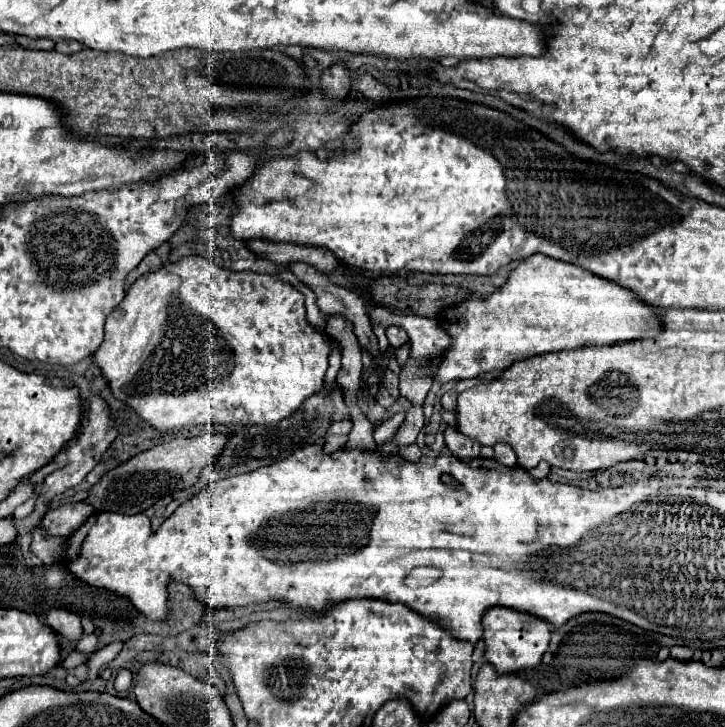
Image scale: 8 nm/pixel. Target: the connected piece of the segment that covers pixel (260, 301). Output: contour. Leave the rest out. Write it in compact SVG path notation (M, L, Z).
M181 257L175 263L167 263L157 271L143 273L127 291L125 299L107 315L105 319L105 339L93 355L93 363L101 369L103 379L107 381L115 399L133 407L135 413L157 431L171 431L187 425L275 425L291 417L311 395L323 391L323 377L329 367L331 349L339 343L325 335L321 329L313 327L305 317L305 297L293 289L289 283L277 279L275 275L259 275L253 271L231 271L217 267L205 257Z

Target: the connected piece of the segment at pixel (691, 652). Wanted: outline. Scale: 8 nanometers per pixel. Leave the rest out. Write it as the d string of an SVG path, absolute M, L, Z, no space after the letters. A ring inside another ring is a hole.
M675 645L675 647L671 647L671 657L673 659L681 659L681 661L685 661L685 659L695 659L695 649L691 649L691 647L685 647L685 645Z

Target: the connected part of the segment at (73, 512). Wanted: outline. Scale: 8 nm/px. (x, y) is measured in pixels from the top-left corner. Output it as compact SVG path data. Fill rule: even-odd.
M85 501L65 504L57 509L49 509L43 517L43 523L49 527L49 531L61 531L61 535L71 535L91 513L93 507Z

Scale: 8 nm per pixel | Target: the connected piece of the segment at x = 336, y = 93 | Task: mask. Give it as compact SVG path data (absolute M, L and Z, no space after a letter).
M333 65L323 75L323 89L329 97L345 97L349 93L349 73L343 65Z

